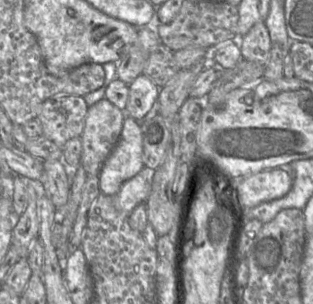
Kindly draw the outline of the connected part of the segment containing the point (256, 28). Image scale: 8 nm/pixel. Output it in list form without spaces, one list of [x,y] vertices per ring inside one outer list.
[[[265,21],[256,23],[240,40],[242,59],[267,64],[272,41]]]

